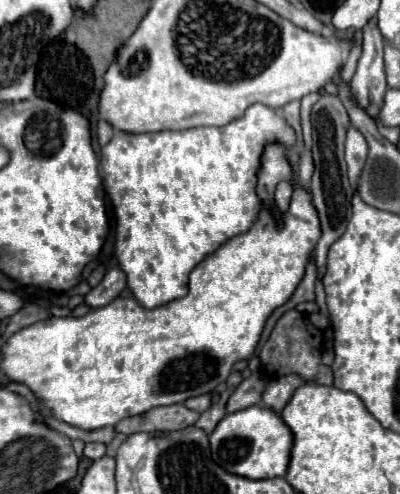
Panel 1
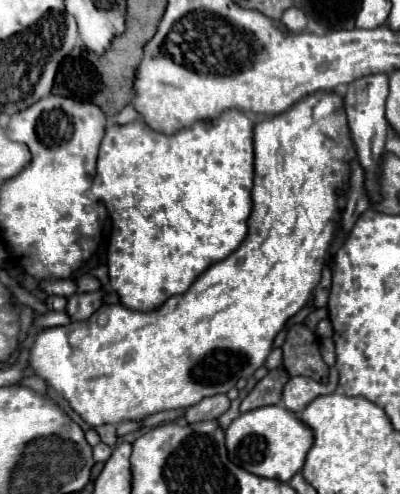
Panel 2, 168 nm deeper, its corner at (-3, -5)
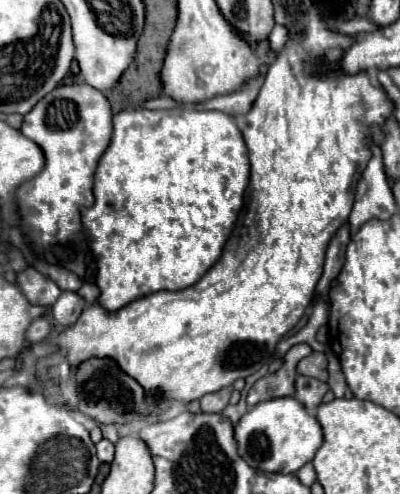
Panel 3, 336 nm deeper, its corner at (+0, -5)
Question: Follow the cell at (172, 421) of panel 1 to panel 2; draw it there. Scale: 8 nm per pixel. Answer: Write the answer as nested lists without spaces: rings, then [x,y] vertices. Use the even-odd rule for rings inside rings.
[[[226,395],[206,397],[204,401],[200,401],[188,409],[184,419],[186,419],[186,423],[200,423],[200,421],[208,421],[208,419],[218,419],[228,407],[230,407],[230,399]]]

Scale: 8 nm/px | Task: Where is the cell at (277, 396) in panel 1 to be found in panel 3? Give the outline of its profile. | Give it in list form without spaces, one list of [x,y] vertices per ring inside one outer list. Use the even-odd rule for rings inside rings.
[[[303,375],[297,377],[295,387],[297,387],[295,397],[297,397],[309,411],[315,411],[315,409],[321,405],[323,395],[329,391],[329,385],[327,385],[327,383],[317,381],[317,379],[313,379],[313,377],[303,377]]]

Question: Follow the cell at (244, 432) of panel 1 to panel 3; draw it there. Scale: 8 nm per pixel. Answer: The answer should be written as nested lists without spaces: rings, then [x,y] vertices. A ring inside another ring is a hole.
[[[279,397],[251,407],[235,425],[235,439],[239,455],[253,469],[297,473],[305,463],[315,457],[317,449],[321,447],[323,429],[317,417],[311,415],[305,405],[301,405],[295,397]]]

